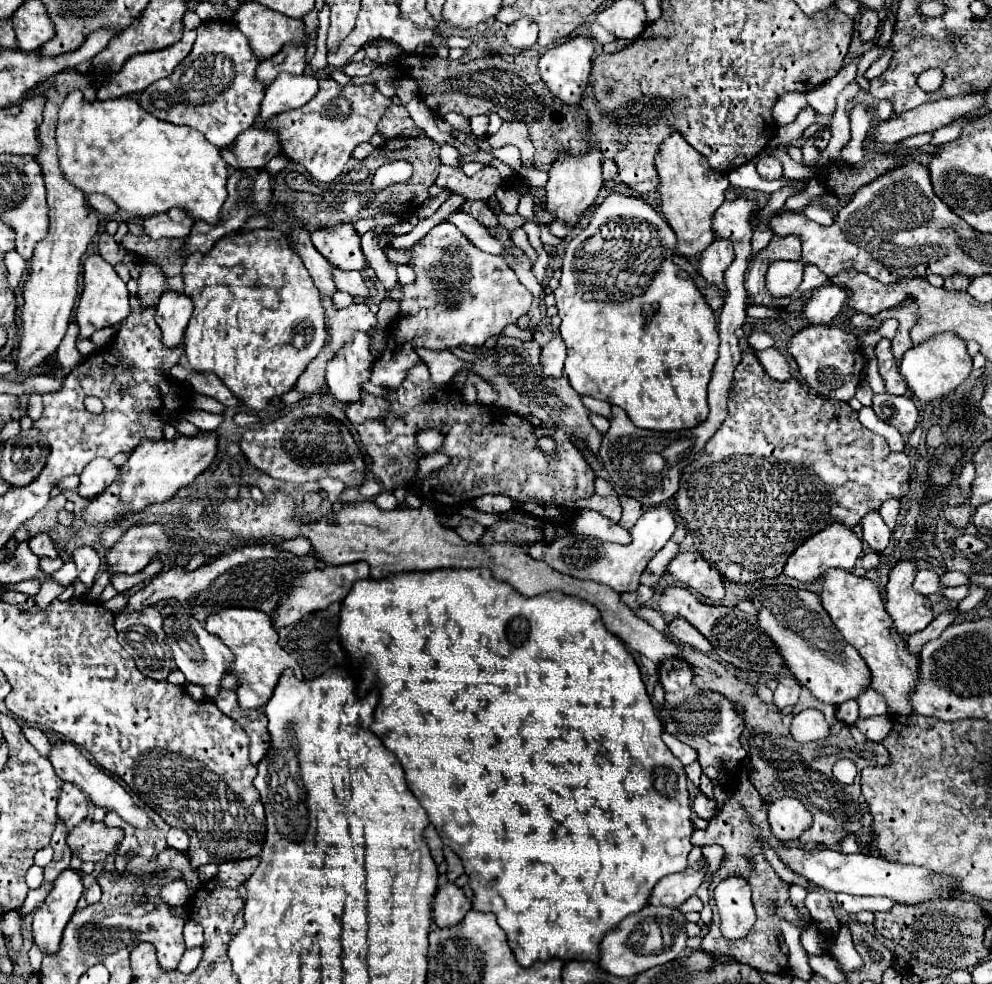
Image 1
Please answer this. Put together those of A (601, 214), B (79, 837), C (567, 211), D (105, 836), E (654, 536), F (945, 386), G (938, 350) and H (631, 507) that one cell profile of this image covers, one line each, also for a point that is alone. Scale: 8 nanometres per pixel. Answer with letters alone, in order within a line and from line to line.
A
B D
C
E
F G
H

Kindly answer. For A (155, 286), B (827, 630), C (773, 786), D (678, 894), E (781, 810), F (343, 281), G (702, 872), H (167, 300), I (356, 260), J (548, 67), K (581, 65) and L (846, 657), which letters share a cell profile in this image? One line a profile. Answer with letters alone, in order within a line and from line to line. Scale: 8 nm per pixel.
A
B L
C
D G
E
F
H
I
J K

